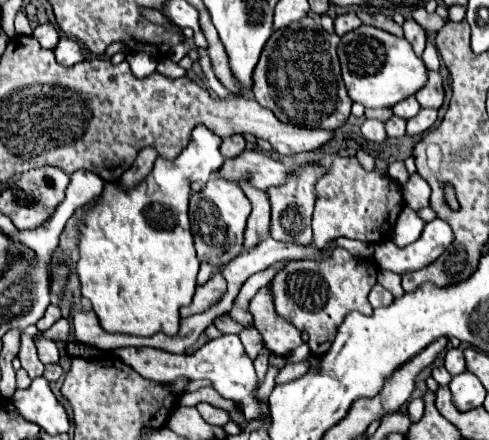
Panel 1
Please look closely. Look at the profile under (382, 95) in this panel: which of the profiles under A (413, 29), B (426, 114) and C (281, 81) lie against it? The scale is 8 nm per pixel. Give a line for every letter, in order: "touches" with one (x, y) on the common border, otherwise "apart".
A: touches (411, 46)
B: apart
C: touches (340, 72)

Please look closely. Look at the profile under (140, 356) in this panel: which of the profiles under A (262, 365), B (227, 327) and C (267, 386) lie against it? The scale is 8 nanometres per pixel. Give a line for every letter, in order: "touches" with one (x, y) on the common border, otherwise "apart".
A: touches (255, 373)
B: touches (231, 333)
C: touches (258, 398)

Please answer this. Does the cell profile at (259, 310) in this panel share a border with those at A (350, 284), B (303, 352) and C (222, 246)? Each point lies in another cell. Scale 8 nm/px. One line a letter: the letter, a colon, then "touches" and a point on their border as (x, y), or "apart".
A: touches (280, 315)
B: touches (294, 349)
C: apart

